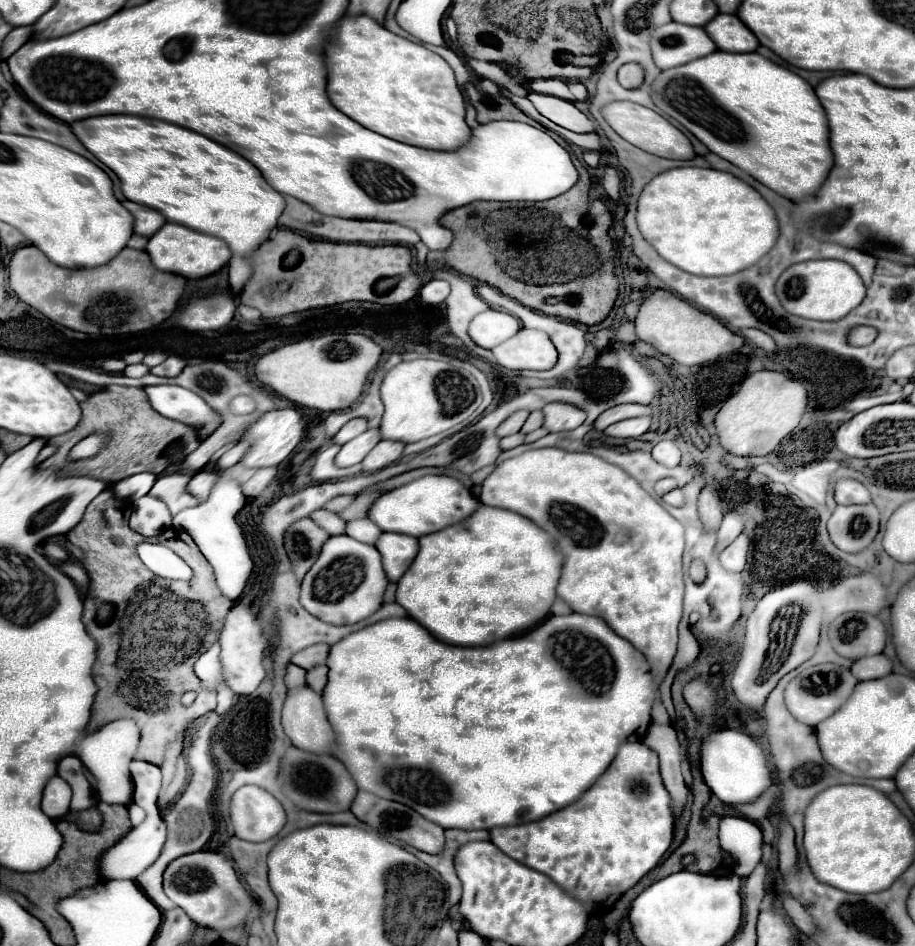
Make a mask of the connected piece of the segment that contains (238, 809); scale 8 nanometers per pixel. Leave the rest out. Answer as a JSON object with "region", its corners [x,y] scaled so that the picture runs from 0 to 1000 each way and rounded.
{"region":[[[268,830],[252,842],[252,868],[261,887],[292,889],[309,876],[314,862],[294,836]]]}

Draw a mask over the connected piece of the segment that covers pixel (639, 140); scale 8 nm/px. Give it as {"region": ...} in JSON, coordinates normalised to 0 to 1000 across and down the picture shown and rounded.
{"region":[[[672,107],[659,113],[659,124],[663,126],[663,130],[681,145],[685,147],[690,153],[714,162],[718,166],[727,166],[727,168],[757,168],[762,162],[753,149],[751,143],[746,143],[738,132],[733,132],[725,122],[720,122],[718,117],[690,109],[690,107]]]}

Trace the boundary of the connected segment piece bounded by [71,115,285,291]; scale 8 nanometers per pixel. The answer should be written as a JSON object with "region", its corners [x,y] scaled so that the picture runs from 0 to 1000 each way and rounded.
{"region":[[[110,122],[78,130],[86,149],[128,187],[139,210],[172,221],[183,234],[244,253],[255,265],[250,299],[263,308],[277,291],[272,270],[294,253],[311,210],[261,162],[213,138],[152,122]]]}

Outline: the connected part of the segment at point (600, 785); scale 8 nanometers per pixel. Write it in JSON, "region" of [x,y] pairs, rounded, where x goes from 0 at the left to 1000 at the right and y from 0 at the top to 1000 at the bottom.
{"region":[[[683,785],[670,809],[655,821],[655,826],[637,838],[628,849],[602,859],[585,870],[567,874],[539,874],[537,891],[541,891],[552,904],[569,910],[572,914],[600,925],[607,933],[613,933],[631,948],[642,955],[644,961],[666,961],[685,940],[690,940],[703,925],[720,914],[720,908],[731,897],[736,887],[736,864],[731,855],[731,838],[720,819],[718,796],[703,785]]]}

